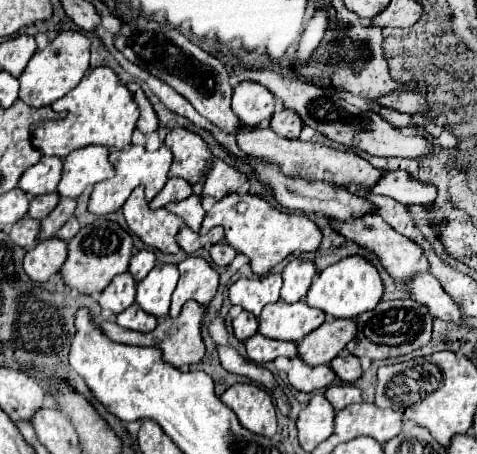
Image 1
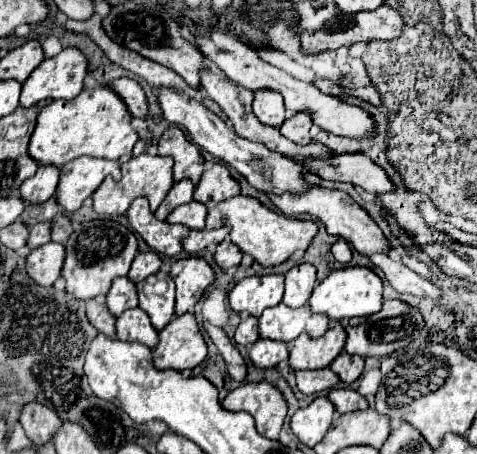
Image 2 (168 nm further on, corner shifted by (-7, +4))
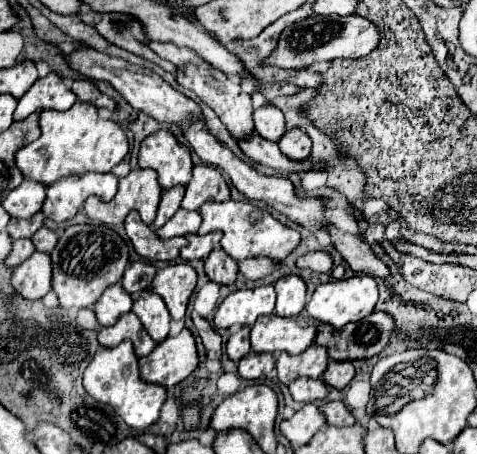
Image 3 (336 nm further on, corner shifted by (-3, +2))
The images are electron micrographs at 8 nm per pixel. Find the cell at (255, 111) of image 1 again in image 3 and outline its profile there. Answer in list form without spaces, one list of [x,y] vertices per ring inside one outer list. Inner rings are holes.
[[[265,104],[253,112],[255,130],[261,138],[279,142],[279,138],[285,134],[285,118],[283,112],[271,104]]]

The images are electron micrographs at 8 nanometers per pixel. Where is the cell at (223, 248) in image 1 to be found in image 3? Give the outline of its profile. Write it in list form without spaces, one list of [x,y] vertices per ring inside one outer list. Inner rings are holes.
[[[215,248],[205,260],[205,274],[217,284],[235,284],[237,262],[231,256],[227,256],[221,248]]]

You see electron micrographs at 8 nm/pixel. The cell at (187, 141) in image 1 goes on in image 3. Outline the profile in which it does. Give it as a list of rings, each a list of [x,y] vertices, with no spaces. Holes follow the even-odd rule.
[[[159,130],[147,136],[139,148],[139,168],[151,168],[157,172],[157,182],[163,190],[177,184],[187,186],[191,180],[191,152],[169,130]]]

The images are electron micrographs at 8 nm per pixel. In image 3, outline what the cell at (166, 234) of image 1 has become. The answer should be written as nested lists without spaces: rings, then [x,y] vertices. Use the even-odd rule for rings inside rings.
[[[135,210],[125,218],[125,230],[135,252],[141,258],[151,260],[151,262],[153,260],[171,262],[179,256],[179,250],[187,244],[187,240],[181,236],[171,238],[171,240],[159,240],[155,230],[151,226],[145,226],[145,222],[139,218]]]

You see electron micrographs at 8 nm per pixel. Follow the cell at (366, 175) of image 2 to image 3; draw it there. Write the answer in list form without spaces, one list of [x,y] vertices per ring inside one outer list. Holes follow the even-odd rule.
[[[249,134],[247,138],[243,138],[239,142],[239,148],[243,150],[243,154],[251,160],[255,160],[257,164],[263,164],[263,166],[271,166],[271,168],[277,168],[277,170],[291,170],[291,172],[305,172],[309,170],[313,164],[311,160],[307,162],[291,162],[289,158],[283,158],[279,146],[275,142],[267,142],[263,138],[259,138],[259,134]]]

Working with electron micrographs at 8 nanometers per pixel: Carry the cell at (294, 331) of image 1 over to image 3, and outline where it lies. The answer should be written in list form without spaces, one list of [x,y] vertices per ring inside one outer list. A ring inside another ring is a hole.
[[[269,314],[259,318],[251,328],[251,350],[253,352],[287,352],[301,354],[315,340],[317,328],[315,322],[307,316],[281,318]]]

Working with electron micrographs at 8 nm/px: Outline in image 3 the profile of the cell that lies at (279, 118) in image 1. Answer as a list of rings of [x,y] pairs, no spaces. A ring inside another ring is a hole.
[[[295,128],[283,134],[283,138],[279,140],[279,148],[289,160],[303,162],[311,156],[311,138],[303,130]]]

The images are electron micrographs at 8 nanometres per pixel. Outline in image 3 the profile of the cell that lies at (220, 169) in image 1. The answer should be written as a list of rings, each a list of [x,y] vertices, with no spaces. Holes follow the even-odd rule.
[[[197,164],[193,168],[193,178],[185,188],[185,198],[181,202],[181,208],[185,210],[199,210],[205,202],[223,202],[229,200],[229,188],[221,172],[213,166]]]

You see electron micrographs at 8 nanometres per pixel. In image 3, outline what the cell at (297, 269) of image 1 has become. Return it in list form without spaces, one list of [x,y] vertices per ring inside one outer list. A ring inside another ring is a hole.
[[[283,276],[281,280],[275,282],[275,292],[277,292],[277,306],[275,314],[277,316],[297,316],[305,308],[305,292],[307,286],[299,276]]]

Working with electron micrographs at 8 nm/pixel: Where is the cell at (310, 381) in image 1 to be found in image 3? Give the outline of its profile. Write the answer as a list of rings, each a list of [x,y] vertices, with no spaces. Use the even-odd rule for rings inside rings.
[[[299,378],[289,386],[289,392],[295,402],[309,404],[309,402],[319,402],[325,400],[329,394],[329,388],[323,380],[309,380],[309,378]]]

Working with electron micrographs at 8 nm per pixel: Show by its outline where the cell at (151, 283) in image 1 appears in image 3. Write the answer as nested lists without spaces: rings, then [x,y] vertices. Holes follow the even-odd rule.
[[[143,290],[139,294],[139,298],[133,302],[133,312],[141,320],[147,334],[157,344],[163,342],[169,336],[171,316],[169,316],[169,310],[167,310],[165,302],[157,294],[151,294],[149,290]]]

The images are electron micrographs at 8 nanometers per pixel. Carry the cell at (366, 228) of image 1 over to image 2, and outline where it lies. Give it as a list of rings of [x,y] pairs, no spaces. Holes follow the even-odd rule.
[[[321,186],[311,188],[309,192],[305,192],[303,196],[293,196],[293,194],[283,194],[283,196],[271,196],[271,202],[287,216],[293,214],[313,214],[317,220],[321,220],[327,228],[329,234],[335,234],[339,238],[343,238],[345,242],[349,242],[359,254],[365,256],[373,256],[375,252],[379,254],[387,254],[389,248],[389,238],[385,238],[385,234],[381,232],[381,228],[375,224],[375,220],[369,216],[369,212],[365,208],[361,208],[349,194],[341,192],[341,190],[327,190]]]

